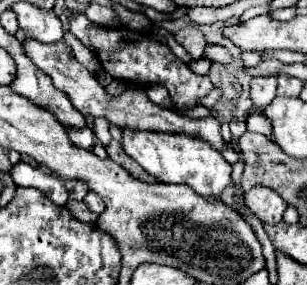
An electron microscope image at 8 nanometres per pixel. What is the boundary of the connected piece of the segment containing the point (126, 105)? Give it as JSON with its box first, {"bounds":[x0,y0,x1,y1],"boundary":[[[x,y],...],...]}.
{"bounds":[23,40,223,150],"boundary":[[[25,40],[23,46],[25,46],[25,52],[29,54],[29,58],[53,80],[55,88],[59,88],[61,92],[65,92],[69,96],[73,108],[79,110],[85,116],[85,120],[87,120],[87,116],[93,116],[93,118],[101,116],[101,118],[109,120],[109,124],[115,124],[119,128],[121,126],[137,126],[139,130],[185,130],[187,134],[201,134],[201,138],[205,138],[211,146],[217,146],[217,150],[223,146],[223,138],[219,132],[221,124],[215,118],[193,120],[193,118],[175,114],[171,110],[165,110],[165,108],[153,104],[147,98],[145,90],[125,90],[119,96],[109,96],[105,92],[105,88],[97,82],[97,78],[75,60],[71,46],[65,40],[55,42],[55,44]]]}

